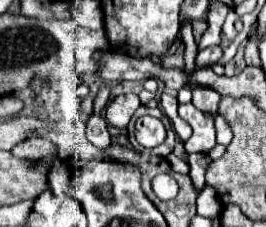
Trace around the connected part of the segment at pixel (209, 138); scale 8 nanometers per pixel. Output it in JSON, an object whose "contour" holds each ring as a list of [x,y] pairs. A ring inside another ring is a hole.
{"contour":[[[192,103],[180,105],[178,115],[192,127],[192,137],[186,141],[186,151],[188,153],[208,153],[216,145],[214,119],[204,117],[204,113],[198,111]]]}

